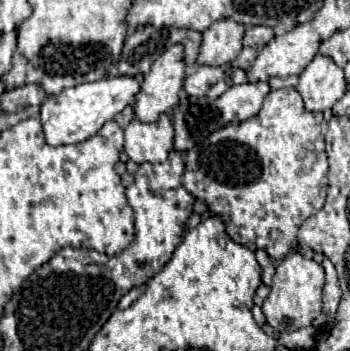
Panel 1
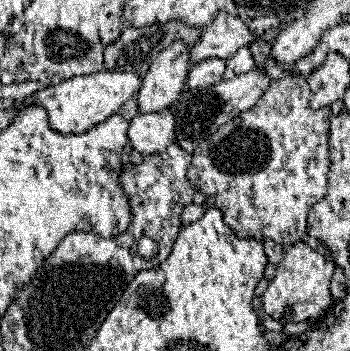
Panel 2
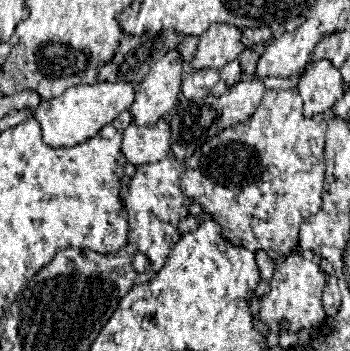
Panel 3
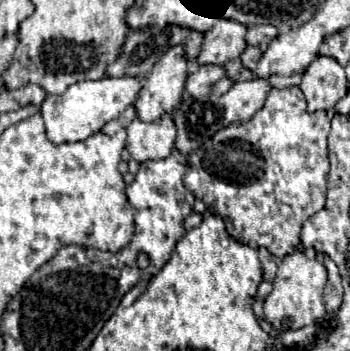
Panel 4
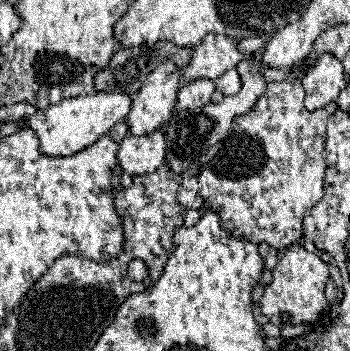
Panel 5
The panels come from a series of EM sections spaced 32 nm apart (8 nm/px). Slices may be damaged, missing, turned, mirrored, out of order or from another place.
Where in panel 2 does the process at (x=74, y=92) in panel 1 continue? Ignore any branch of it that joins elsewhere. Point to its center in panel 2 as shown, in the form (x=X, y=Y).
(x=75, y=106)

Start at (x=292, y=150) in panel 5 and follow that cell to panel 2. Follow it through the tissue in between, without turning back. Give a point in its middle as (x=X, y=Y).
(x=264, y=171)

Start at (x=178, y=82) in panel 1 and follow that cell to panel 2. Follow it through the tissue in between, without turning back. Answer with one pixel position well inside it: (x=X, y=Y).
(x=162, y=85)

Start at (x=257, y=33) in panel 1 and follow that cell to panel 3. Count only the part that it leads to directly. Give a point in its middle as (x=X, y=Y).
(x=251, y=37)

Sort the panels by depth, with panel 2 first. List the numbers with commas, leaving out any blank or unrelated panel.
2, 5, 3, 4, 1

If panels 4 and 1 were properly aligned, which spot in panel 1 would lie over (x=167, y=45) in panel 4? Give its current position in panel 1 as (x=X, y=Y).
(x=164, y=47)

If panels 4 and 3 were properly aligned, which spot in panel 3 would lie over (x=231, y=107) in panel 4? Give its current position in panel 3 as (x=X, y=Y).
(x=228, y=109)

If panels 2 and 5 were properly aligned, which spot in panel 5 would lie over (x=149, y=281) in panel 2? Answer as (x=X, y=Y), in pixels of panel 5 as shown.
(x=140, y=304)

